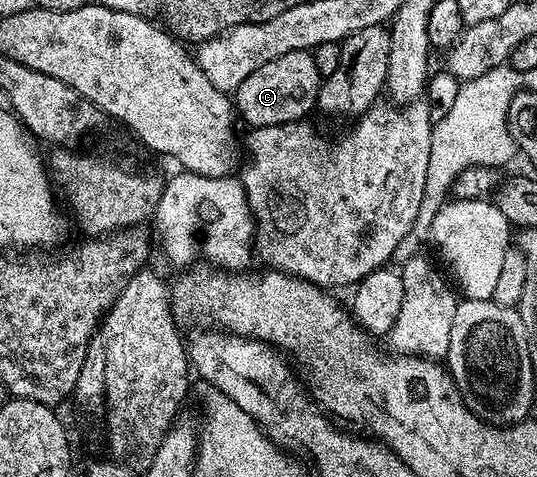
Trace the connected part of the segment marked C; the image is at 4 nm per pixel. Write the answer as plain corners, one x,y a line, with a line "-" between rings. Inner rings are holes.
309,52
286,53
262,65
262,69
254,69
254,73
250,73
250,77
246,77
246,81
236,87
234,107
239,118
241,115
248,122
249,128
299,123
314,111
316,99
320,96
321,82
318,65

